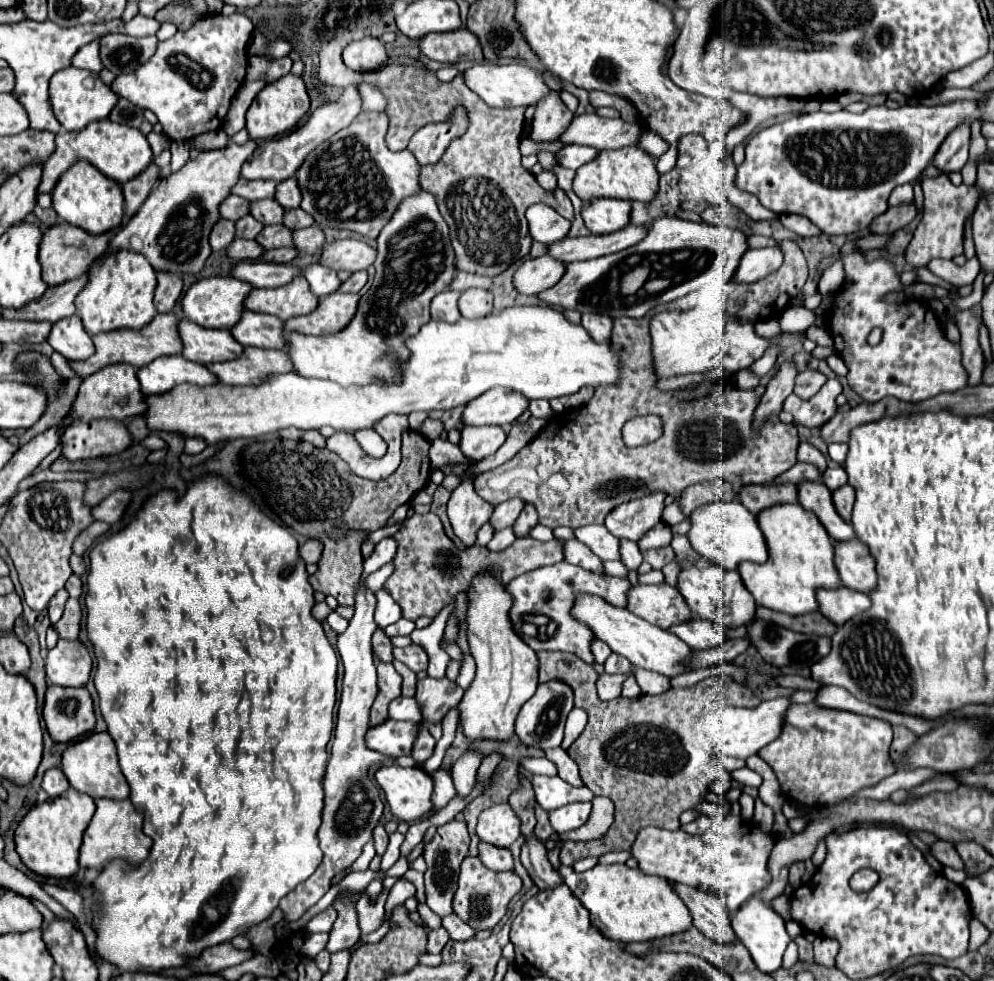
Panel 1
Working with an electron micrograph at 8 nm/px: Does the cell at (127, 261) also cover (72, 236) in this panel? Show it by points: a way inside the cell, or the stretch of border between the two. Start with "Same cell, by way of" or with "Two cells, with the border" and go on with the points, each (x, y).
Two cells, with the border (86, 275), (89, 264), (92, 264), (92, 261), (97, 256), (100, 256), (101, 254), (104, 254), (106, 251), (108, 251)

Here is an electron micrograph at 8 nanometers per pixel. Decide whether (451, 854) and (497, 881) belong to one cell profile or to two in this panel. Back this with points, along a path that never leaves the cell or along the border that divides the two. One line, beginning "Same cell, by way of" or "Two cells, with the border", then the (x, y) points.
Two cells, with the border (463, 862), (463, 860), (467, 857)

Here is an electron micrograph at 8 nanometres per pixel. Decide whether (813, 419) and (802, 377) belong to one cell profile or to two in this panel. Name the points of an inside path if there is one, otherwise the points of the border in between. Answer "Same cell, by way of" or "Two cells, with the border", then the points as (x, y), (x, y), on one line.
Two cells, with the border (793, 393), (803, 400), (808, 400), (817, 394), (821, 386), (828, 379)

